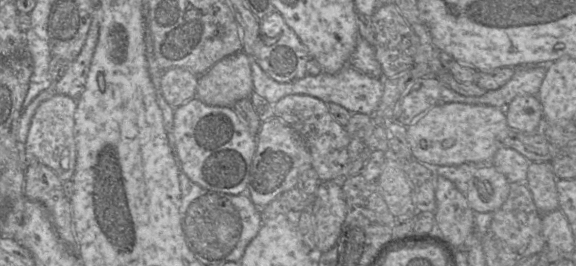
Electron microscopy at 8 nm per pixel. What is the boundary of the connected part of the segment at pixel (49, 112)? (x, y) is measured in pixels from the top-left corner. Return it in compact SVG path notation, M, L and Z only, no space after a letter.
M55 93L43 101L31 120L24 150L29 160L36 160L51 168L61 181L71 180L75 173L77 148L75 140L75 112L77 100Z

